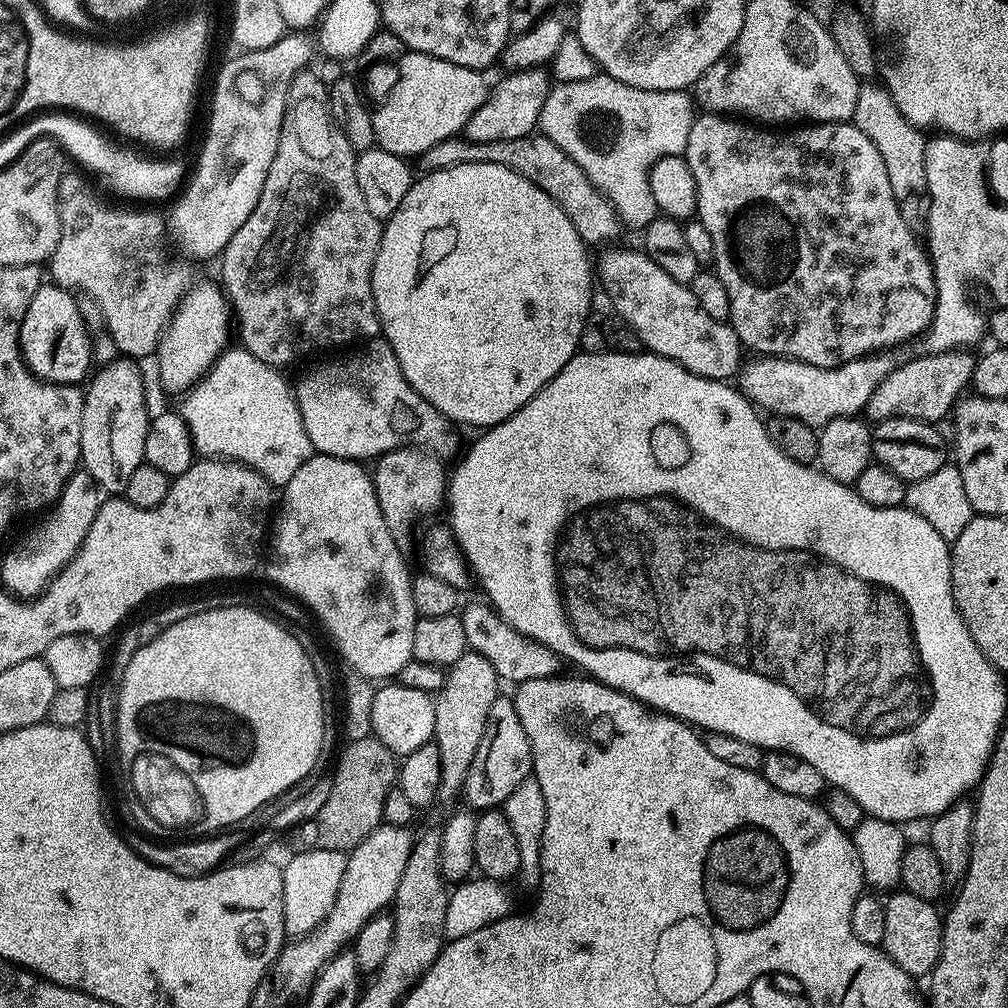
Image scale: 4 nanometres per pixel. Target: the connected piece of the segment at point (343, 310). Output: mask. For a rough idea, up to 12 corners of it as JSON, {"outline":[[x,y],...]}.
{"outline":[[292,79],[219,257],[273,366],[381,335],[382,221],[327,83]]}

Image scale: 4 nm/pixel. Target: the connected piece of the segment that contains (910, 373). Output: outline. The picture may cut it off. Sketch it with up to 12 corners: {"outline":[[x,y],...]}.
{"outline":[[968,350],[897,363],[863,415],[940,422],[972,383]]}

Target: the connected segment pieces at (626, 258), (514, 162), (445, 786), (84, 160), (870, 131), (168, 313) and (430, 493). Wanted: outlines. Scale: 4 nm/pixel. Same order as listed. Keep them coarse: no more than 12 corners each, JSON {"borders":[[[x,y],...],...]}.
{"borders":[[[603,249],[598,280],[645,349],[731,381],[742,345],[643,250]],[[542,134],[430,146],[425,169],[497,164],[570,218],[585,245],[622,233],[586,170]],[[477,652],[434,696],[439,807],[461,799],[500,675]],[[74,114],[26,124],[107,190],[132,200],[171,199],[188,166],[150,158]],[[861,83],[851,123],[882,154],[901,202],[923,197],[925,133],[888,89]],[[58,182],[61,288],[151,357],[194,277],[165,217]],[[422,448],[390,450],[371,473],[392,537],[446,504],[446,468]]]}

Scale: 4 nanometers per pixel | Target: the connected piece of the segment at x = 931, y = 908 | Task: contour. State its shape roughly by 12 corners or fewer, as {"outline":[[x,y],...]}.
{"outline":[[896,890],[882,950],[914,978],[940,957],[942,912]]}

